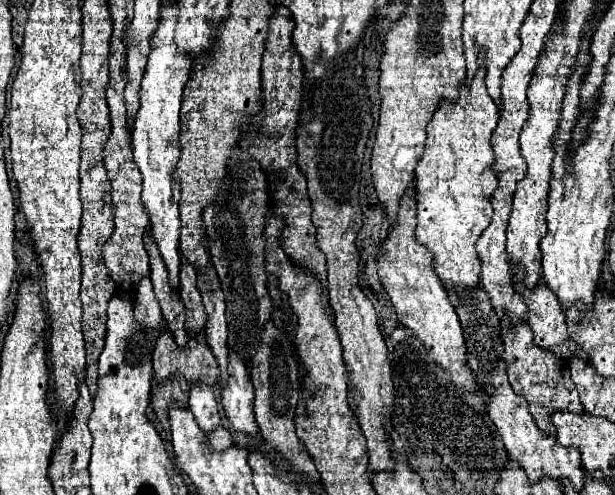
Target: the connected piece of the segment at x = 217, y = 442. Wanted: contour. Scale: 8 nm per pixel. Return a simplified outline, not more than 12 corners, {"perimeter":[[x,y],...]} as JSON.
{"perimeter":[[218,427],[208,439],[216,451],[232,445],[228,429]]}

